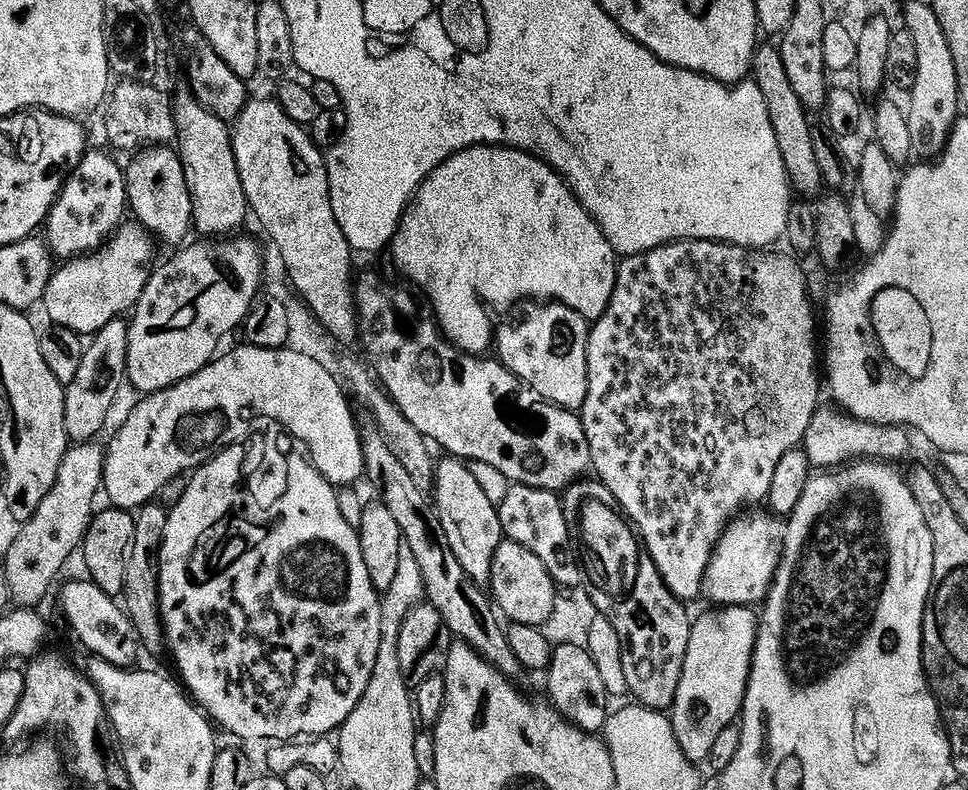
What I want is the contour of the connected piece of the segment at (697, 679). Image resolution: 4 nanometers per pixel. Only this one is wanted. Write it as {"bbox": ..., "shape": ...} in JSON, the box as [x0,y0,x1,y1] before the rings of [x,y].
{"bbox":[670,606,758,762],"shape":[[[720,606],[716,612],[708,612],[697,624],[691,625],[688,634],[688,649],[682,666],[682,674],[678,682],[676,697],[670,709],[672,729],[676,741],[687,760],[693,762],[707,761],[714,742],[718,742],[718,734],[722,730],[733,727],[737,723],[744,706],[744,695],[748,693],[748,676],[752,672],[752,655],[756,653],[756,634],[758,616],[748,606]]]}

